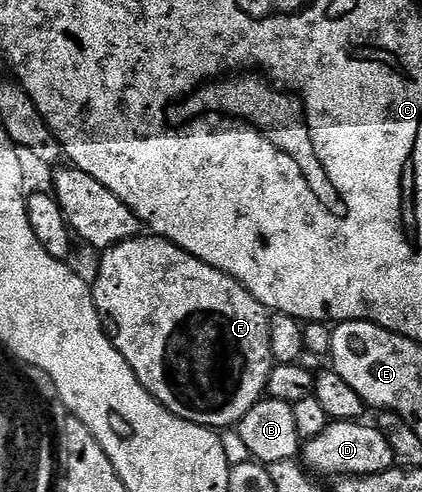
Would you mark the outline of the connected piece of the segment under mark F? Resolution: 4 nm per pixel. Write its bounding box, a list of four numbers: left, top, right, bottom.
[92,235,275,431]

